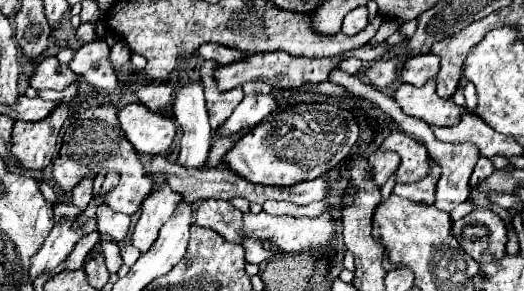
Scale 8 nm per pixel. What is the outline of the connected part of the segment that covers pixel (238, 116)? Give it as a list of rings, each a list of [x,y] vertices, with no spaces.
[[[258,94],[258,96],[244,96],[244,100],[236,106],[232,116],[222,124],[220,134],[228,136],[246,126],[256,126],[262,122],[274,108],[278,106],[272,94]]]

